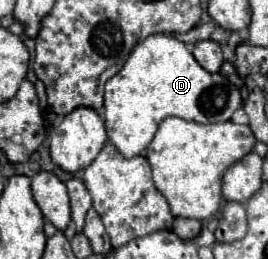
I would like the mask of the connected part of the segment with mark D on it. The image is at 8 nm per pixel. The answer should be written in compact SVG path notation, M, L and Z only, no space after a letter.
M154 33L146 37L142 43L138 43L130 53L126 65L112 79L106 81L104 104L98 113L104 119L108 139L116 145L116 149L124 157L136 157L150 145L158 125L168 115L196 123L218 123L218 121L230 121L232 113L240 107L242 107L242 97L232 81L224 79L220 73L208 73L206 69L202 69L202 65L194 59L188 47L176 37L166 33Z

